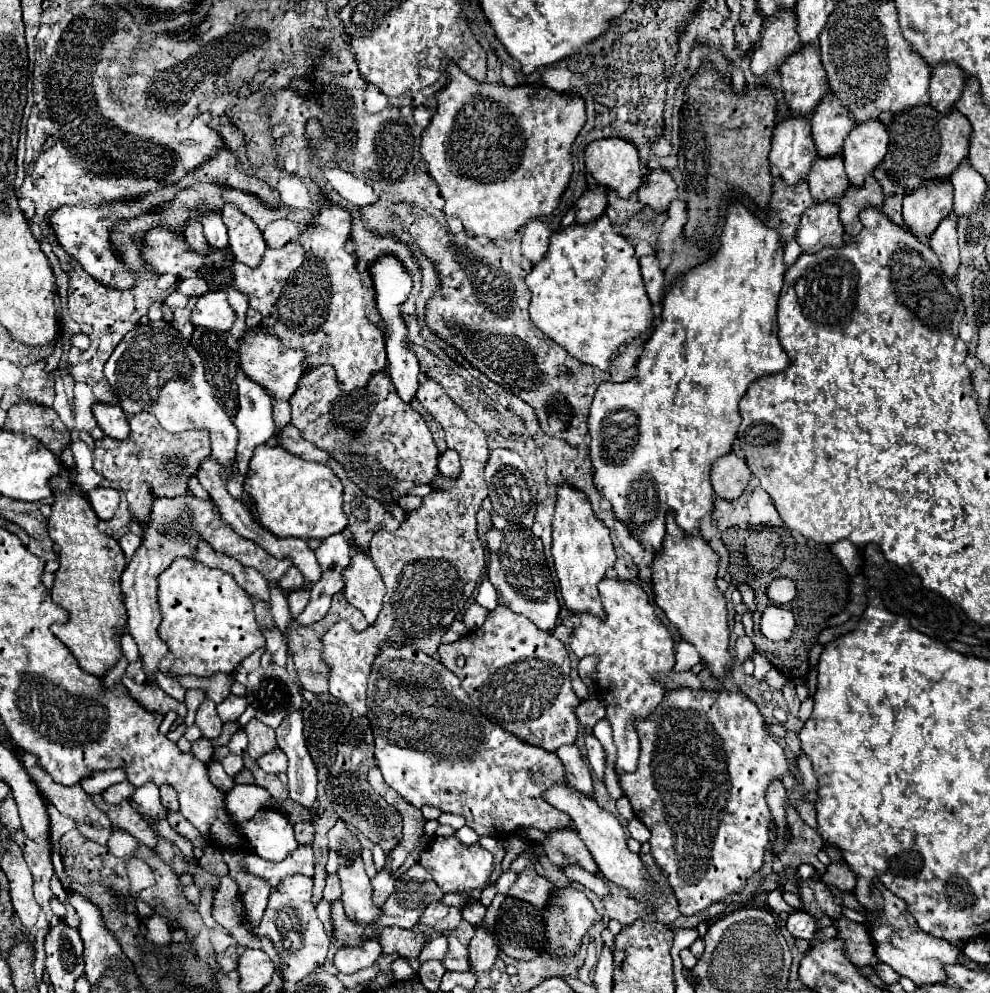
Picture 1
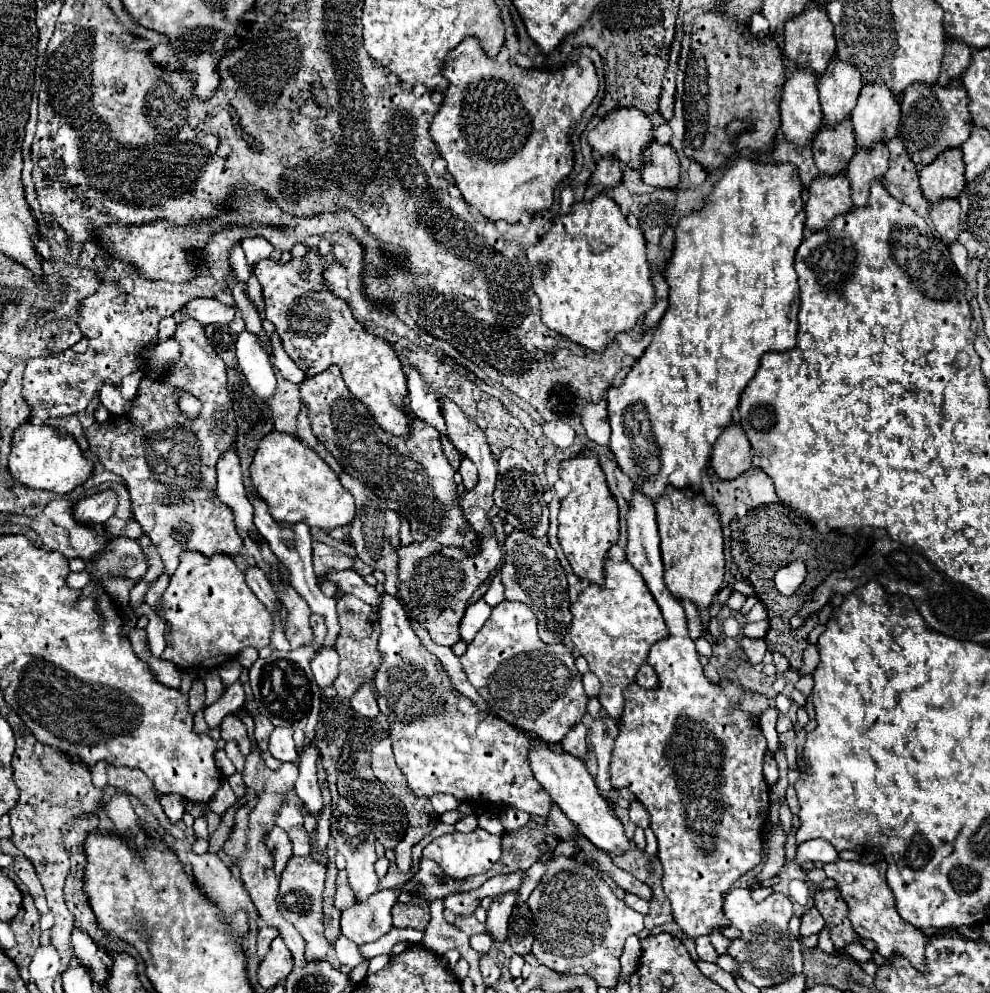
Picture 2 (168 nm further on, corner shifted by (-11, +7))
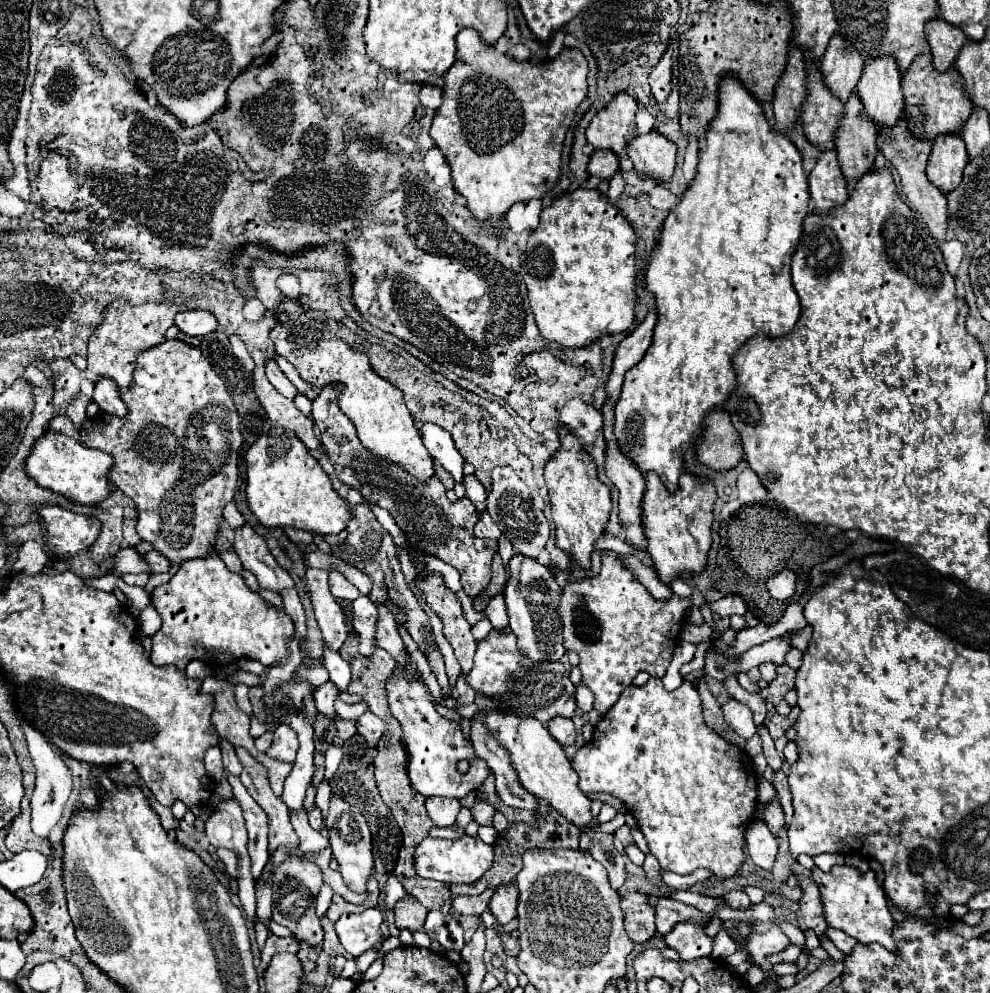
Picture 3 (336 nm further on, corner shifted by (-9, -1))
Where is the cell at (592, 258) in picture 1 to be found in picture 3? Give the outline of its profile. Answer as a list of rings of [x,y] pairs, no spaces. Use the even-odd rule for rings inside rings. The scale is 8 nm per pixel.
[[[576,189],[564,193],[550,207],[542,209],[540,225],[530,235],[524,255],[520,257],[520,275],[528,287],[530,309],[536,317],[540,335],[564,347],[588,347],[602,335],[622,333],[632,327],[636,319],[636,235],[622,211],[610,205],[596,189]]]

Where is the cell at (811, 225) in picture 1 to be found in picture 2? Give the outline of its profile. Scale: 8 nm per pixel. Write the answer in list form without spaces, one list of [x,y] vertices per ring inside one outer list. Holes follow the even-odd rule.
[[[844,173],[818,175],[808,187],[806,203],[806,227],[808,231],[826,229],[832,217],[848,213],[852,207],[850,183]]]

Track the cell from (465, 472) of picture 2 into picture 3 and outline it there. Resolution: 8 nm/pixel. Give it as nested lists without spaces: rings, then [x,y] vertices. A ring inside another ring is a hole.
[[[466,475],[464,481],[462,481],[462,485],[466,489],[466,497],[476,505],[478,513],[482,513],[486,509],[486,497],[488,497],[486,489],[482,487],[482,483],[474,475]]]

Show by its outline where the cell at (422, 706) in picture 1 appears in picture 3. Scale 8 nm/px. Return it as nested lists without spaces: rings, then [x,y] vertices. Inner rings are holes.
[[[406,651],[406,661],[412,665],[412,679],[406,677],[404,669],[394,669],[394,673],[386,681],[386,695],[390,703],[390,711],[394,719],[402,725],[402,745],[406,749],[408,761],[406,761],[406,771],[408,779],[414,787],[414,791],[422,793],[424,797],[450,797],[450,799],[462,799],[468,793],[476,791],[490,775],[490,767],[486,761],[478,759],[474,753],[474,745],[466,735],[462,733],[462,727],[452,721],[442,717],[436,711],[436,703],[420,679],[420,671],[416,669],[410,653]],[[466,759],[470,763],[468,773],[458,771],[458,761]]]

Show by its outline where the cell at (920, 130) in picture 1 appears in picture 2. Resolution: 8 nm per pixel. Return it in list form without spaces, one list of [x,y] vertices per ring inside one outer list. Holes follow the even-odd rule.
[[[960,79],[950,81],[946,87],[942,85],[926,87],[918,83],[910,85],[902,93],[902,121],[898,133],[918,171],[926,167],[930,161],[934,161],[936,155],[942,153],[944,149],[960,147],[970,137],[972,127],[974,125],[968,113],[968,95]]]

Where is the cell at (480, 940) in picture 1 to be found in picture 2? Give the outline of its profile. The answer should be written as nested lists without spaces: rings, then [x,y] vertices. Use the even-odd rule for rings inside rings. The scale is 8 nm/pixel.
[[[502,893],[492,899],[492,905],[488,909],[488,921],[486,929],[496,941],[506,939],[508,931],[508,919],[512,915],[512,909],[516,905],[516,893]]]

